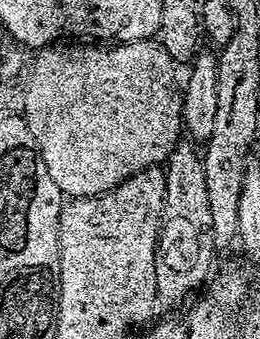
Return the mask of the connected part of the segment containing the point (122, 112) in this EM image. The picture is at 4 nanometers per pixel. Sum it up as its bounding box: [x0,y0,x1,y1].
[22,38,182,198]

